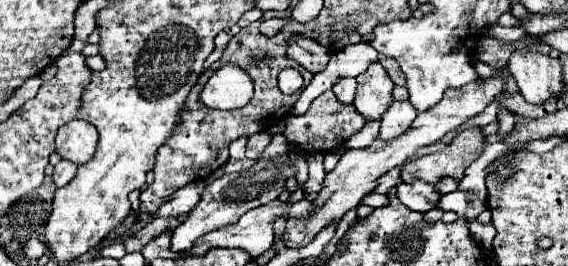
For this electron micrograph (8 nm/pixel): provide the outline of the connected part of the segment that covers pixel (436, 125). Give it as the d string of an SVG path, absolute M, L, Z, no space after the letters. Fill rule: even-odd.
M490 77L490 79L476 79L472 83L466 83L464 87L450 87L442 101L438 105L434 105L432 109L420 113L414 123L410 125L410 129L400 135L394 141L382 143L380 139L376 139L368 149L352 149L346 151L336 169L332 173L326 175L320 193L316 195L316 199L312 201L314 209L312 215L308 215L308 219L288 219L286 221L286 229L284 229L284 245L290 249L300 249L306 247L324 227L328 227L330 223L338 223L344 213L348 213L350 209L354 209L356 205L360 205L362 197L372 193L378 187L378 179L388 173L390 169L394 169L396 165L400 165L402 161L406 161L410 155L414 155L418 149L432 145L436 141L440 141L448 131L460 127L466 119L482 113L486 109L486 105L490 105L494 101L496 95L500 95L504 91L504 79L502 77Z

